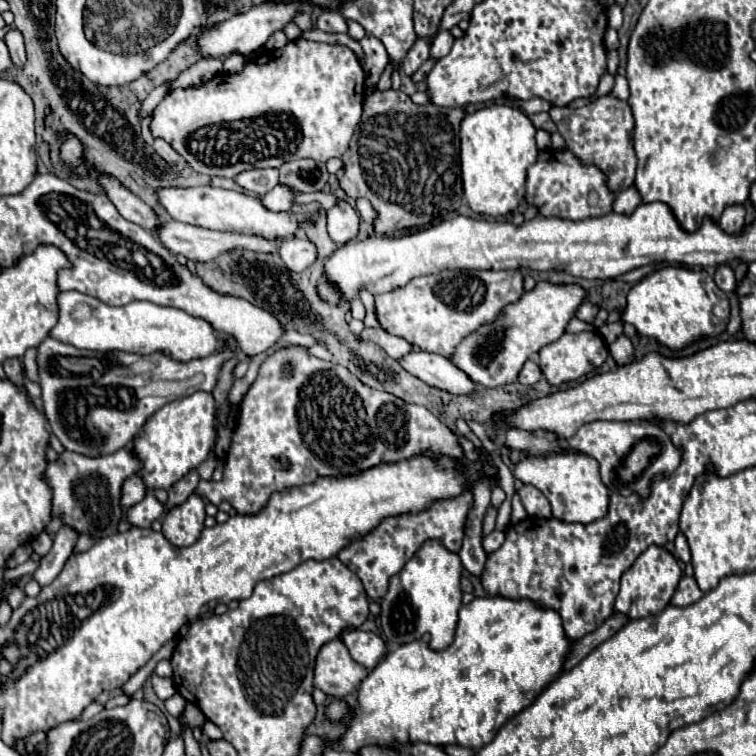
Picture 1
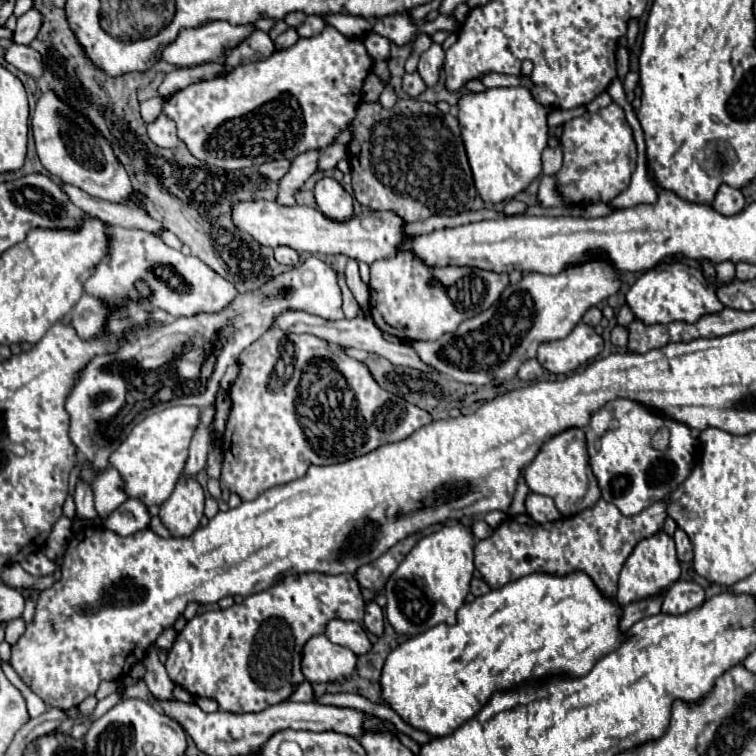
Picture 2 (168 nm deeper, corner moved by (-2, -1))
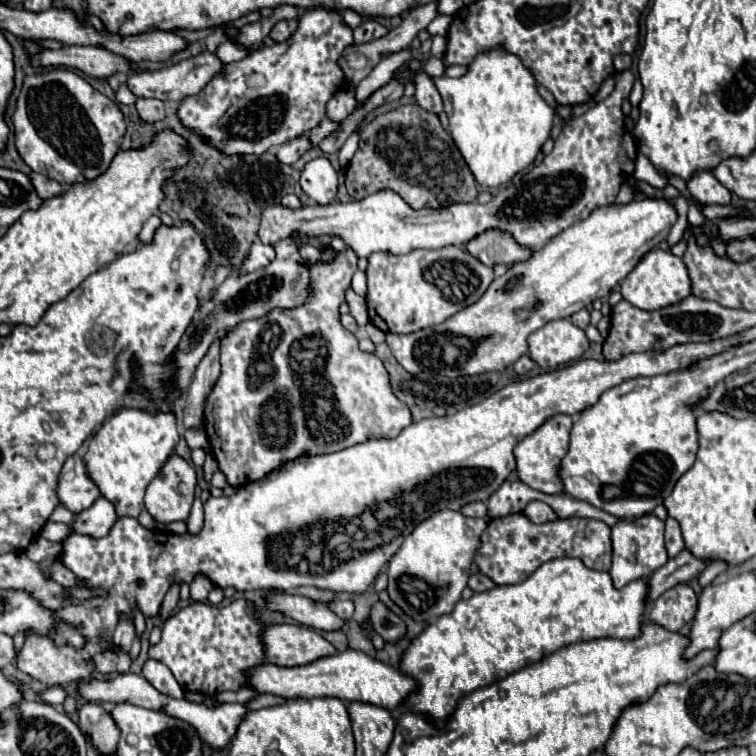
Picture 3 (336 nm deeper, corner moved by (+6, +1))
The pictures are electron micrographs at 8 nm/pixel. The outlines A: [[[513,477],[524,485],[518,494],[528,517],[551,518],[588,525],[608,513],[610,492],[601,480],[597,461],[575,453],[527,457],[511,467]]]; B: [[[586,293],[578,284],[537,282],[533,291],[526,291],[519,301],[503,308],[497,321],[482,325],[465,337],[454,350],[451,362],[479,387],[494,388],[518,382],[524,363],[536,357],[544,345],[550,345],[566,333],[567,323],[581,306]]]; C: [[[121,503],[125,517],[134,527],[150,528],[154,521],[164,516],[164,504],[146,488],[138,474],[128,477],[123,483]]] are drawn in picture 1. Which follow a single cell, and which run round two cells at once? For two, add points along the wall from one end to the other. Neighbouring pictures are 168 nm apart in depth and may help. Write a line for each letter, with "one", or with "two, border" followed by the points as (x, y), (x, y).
A: two, border (524, 484), (532, 484), (546, 498), (551, 507), (552, 515)
B: one
C: two, border (150, 490), (140, 501), (125, 509)

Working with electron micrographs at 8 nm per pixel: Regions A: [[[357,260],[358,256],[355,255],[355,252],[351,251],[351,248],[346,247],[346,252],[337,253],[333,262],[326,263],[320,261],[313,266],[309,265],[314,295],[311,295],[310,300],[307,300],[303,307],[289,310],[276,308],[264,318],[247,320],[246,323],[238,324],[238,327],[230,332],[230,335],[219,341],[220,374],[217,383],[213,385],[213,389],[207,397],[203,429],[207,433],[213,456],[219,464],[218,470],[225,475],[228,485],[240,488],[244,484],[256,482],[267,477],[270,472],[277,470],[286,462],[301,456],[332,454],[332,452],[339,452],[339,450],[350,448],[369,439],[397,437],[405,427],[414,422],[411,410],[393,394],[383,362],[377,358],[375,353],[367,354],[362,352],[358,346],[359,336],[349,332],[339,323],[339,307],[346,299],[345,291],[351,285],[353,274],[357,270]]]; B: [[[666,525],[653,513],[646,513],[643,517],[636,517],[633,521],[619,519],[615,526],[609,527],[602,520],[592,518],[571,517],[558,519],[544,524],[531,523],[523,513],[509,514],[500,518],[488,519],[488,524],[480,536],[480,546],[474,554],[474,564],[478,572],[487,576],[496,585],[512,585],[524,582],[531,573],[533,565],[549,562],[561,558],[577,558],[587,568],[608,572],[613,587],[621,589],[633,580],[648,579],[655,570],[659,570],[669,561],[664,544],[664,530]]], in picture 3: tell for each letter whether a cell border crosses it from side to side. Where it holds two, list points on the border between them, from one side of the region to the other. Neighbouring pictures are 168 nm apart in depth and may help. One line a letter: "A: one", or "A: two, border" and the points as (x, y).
A: one
B: two, border (611, 527), (612, 552), (611, 565), (608, 571)

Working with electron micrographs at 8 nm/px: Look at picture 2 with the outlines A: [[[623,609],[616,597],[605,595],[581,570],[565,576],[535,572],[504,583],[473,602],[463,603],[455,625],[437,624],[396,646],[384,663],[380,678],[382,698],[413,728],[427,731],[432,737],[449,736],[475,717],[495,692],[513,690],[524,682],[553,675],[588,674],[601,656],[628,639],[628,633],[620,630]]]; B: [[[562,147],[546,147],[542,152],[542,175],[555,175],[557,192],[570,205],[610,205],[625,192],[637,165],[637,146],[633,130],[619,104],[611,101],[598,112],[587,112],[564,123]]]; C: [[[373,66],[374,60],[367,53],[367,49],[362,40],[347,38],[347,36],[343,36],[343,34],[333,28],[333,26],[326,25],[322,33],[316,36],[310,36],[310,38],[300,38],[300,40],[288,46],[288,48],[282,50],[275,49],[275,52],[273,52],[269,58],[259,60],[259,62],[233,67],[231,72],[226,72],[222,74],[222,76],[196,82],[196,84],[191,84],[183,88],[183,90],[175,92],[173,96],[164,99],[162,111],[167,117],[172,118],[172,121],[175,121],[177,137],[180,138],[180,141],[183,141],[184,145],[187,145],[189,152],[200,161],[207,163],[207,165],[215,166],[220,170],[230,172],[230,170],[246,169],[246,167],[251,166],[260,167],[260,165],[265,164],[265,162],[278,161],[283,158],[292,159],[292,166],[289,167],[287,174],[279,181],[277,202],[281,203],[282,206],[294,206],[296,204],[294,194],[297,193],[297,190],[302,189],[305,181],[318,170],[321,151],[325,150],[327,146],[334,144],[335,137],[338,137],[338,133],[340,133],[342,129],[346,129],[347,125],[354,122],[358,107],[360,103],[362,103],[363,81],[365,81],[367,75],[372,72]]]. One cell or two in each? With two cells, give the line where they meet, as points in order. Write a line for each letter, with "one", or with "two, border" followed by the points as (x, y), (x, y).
A: one
B: two, border (562, 147), (561, 164), (555, 175)
C: two, border (320, 152), (314, 148), (308, 149), (292, 159)

